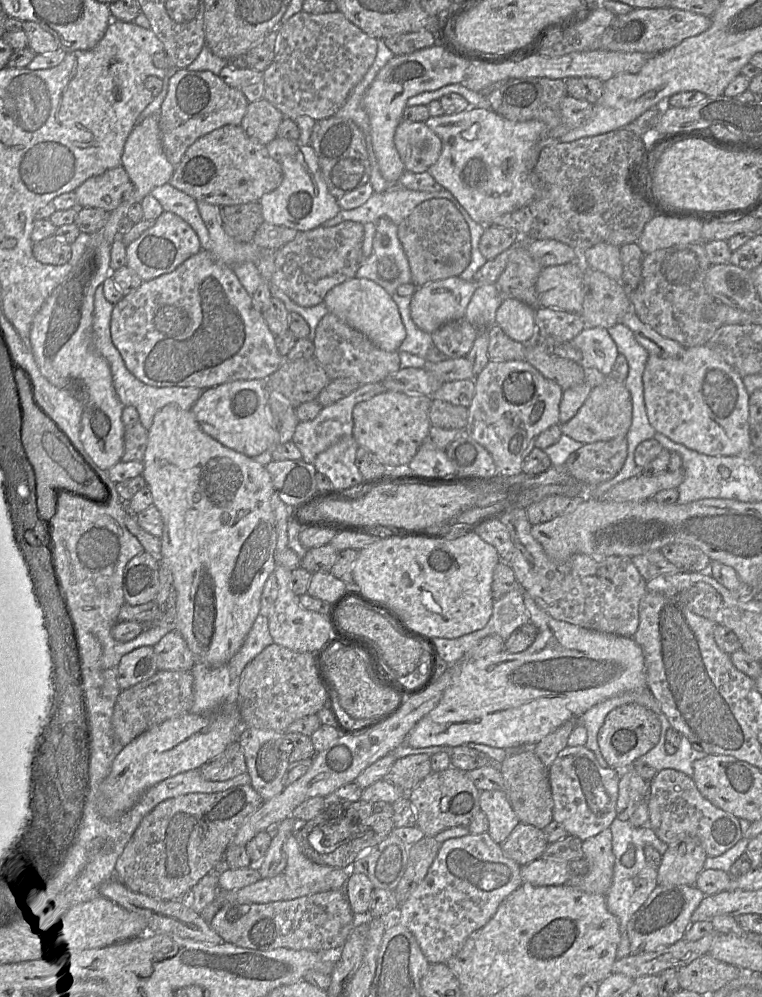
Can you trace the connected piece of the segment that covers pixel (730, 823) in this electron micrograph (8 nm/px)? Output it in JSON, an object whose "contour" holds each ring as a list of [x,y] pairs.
{"contour":[[[674,769],[658,771],[650,781],[647,827],[667,845],[687,837],[698,839],[708,857],[718,857],[735,846],[743,837],[739,819],[714,806],[701,795],[693,779]]]}

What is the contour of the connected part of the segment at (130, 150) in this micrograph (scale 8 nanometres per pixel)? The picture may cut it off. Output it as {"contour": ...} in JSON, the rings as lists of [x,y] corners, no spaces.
{"contour":[[[151,115],[138,122],[129,134],[122,153],[122,166],[129,175],[136,191],[134,196],[127,199],[127,205],[141,203],[143,198],[161,185],[170,183],[175,167],[168,161],[161,143],[161,131],[158,115]]]}

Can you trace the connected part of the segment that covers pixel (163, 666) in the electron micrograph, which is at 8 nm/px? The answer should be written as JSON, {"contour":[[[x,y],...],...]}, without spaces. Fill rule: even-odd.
{"contour":[[[170,630],[154,646],[159,670],[191,671],[195,658],[177,630]]]}

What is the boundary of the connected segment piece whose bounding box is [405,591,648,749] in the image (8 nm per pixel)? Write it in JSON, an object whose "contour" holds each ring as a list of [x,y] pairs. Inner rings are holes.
{"contour":[[[523,591],[523,601],[530,614],[530,621],[538,630],[533,644],[520,653],[508,653],[501,651],[494,655],[478,659],[476,661],[460,661],[458,664],[451,664],[453,669],[453,680],[446,688],[438,705],[417,722],[409,732],[405,744],[412,748],[427,748],[431,746],[457,747],[469,743],[485,744],[491,747],[508,749],[518,747],[533,747],[546,735],[554,731],[563,723],[580,718],[586,711],[594,705],[619,694],[631,691],[643,691],[647,689],[645,660],[641,647],[635,642],[633,637],[623,637],[615,634],[598,632],[574,624],[558,621],[542,611],[534,600]]]}

